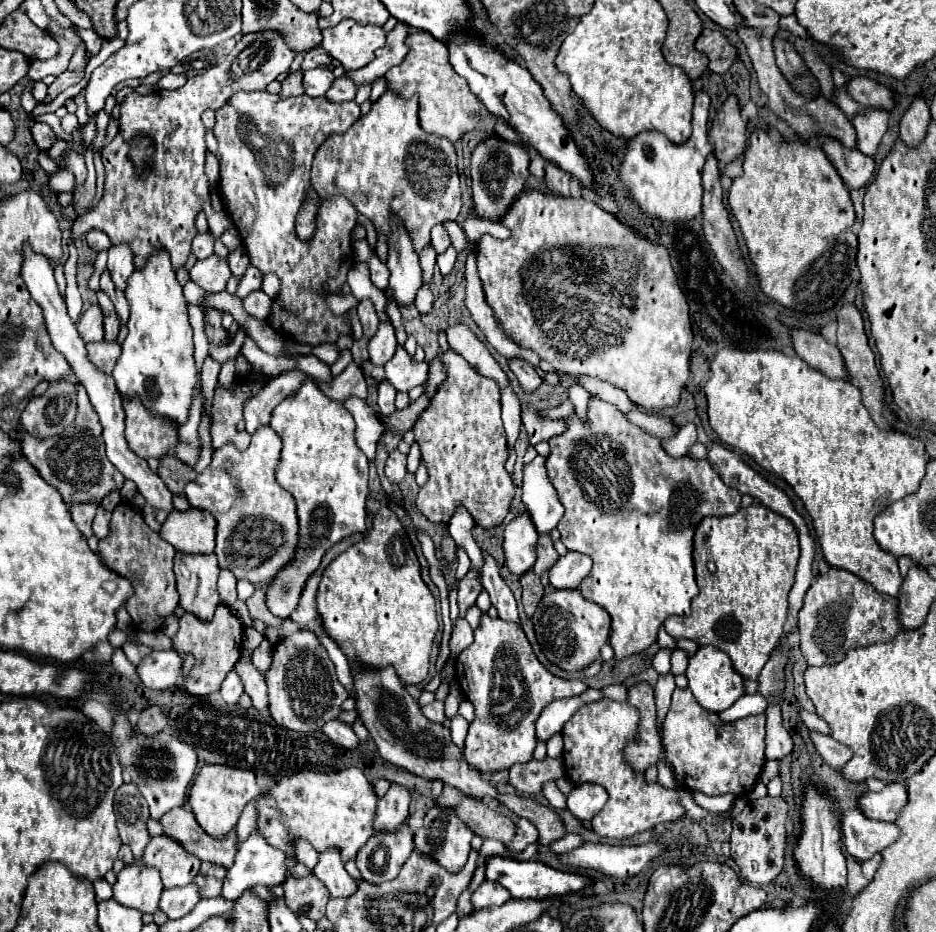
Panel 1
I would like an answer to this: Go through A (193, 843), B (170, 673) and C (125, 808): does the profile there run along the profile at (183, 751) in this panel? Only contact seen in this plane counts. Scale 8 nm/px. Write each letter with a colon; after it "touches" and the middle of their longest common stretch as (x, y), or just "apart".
A: touches (172, 809)
B: apart
C: touches (142, 796)

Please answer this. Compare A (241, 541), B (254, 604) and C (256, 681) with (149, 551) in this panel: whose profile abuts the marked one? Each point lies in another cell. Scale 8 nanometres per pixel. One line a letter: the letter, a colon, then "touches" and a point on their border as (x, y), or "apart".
A: apart
B: apart
C: apart

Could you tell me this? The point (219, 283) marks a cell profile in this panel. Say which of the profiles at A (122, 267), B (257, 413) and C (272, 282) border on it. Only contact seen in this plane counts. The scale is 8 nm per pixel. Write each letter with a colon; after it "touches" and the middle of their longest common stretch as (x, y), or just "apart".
A: apart
B: apart
C: apart

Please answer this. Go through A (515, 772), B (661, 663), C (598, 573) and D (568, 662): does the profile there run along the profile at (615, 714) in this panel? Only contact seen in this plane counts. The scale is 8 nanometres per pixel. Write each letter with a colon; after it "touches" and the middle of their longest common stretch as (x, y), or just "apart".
A: touches (563, 765)
B: apart
C: apart
D: apart

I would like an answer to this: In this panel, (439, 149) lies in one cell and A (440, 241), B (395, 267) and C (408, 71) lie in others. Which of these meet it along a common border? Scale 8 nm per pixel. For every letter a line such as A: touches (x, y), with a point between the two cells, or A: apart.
A: touches (431, 230)
B: touches (409, 237)
C: touches (418, 117)

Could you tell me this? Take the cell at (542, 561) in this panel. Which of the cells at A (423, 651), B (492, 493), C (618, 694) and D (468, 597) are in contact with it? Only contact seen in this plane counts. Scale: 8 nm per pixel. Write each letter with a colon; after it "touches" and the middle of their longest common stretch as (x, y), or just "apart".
A: apart
B: apart
C: apart
D: apart

